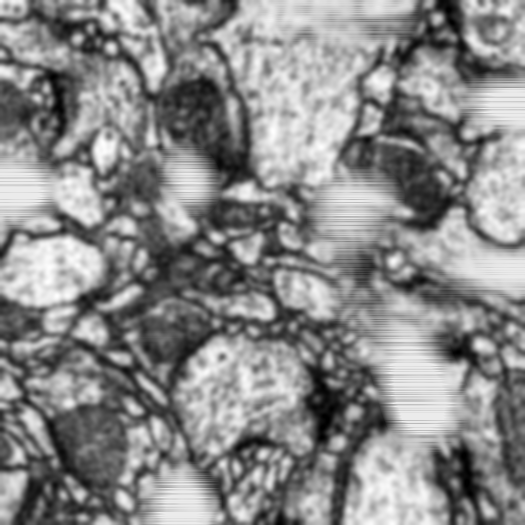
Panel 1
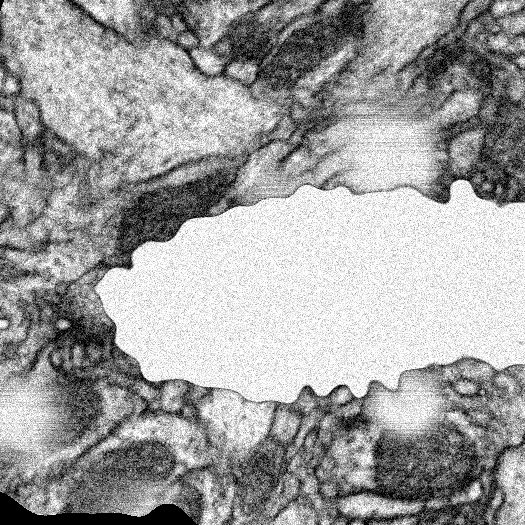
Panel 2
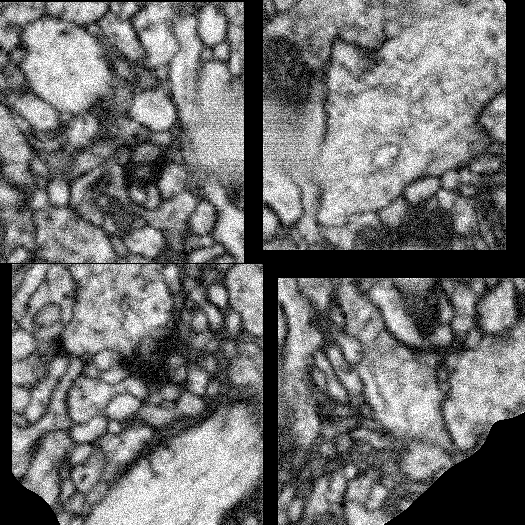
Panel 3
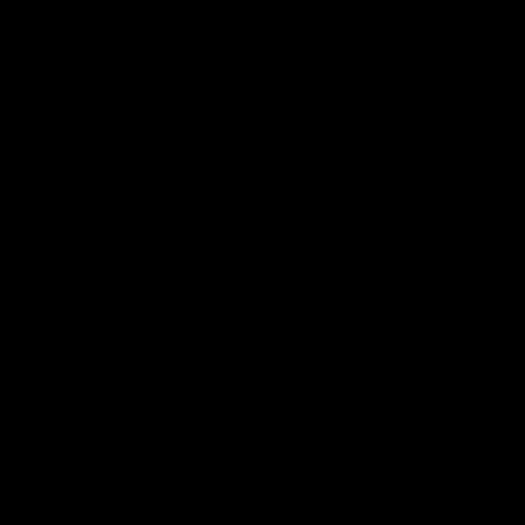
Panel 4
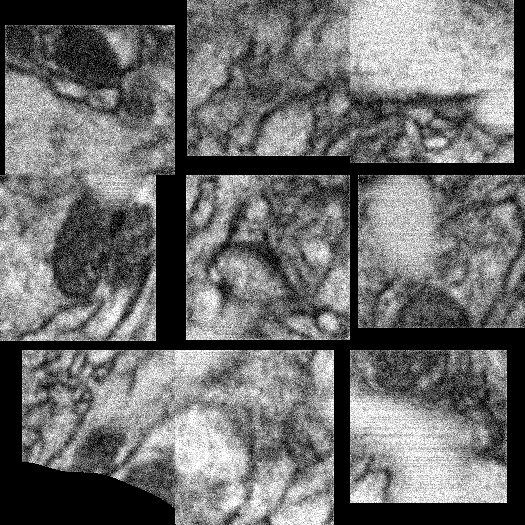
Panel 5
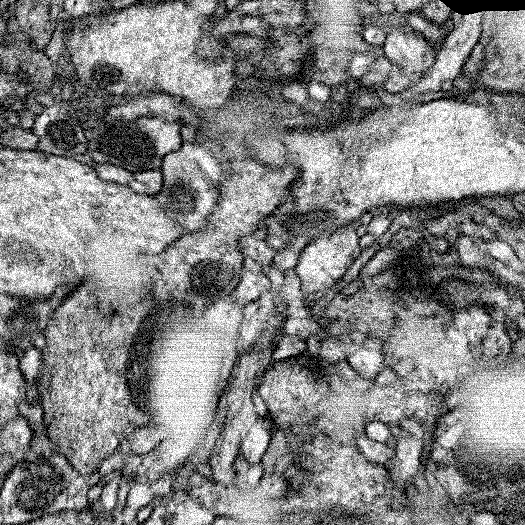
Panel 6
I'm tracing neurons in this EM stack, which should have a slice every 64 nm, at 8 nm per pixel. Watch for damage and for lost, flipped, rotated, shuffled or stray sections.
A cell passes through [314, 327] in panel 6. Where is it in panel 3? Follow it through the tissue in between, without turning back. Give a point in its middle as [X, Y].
[201, 222]

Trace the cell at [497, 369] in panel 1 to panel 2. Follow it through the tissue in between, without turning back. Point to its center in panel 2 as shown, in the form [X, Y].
[518, 44]

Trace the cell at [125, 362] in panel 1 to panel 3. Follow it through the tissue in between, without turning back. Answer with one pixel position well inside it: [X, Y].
[57, 191]

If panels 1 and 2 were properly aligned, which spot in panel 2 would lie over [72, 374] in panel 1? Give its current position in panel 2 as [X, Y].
[340, 440]

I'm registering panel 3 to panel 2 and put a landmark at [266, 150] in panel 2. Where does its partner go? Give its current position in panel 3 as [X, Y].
[295, 204]

